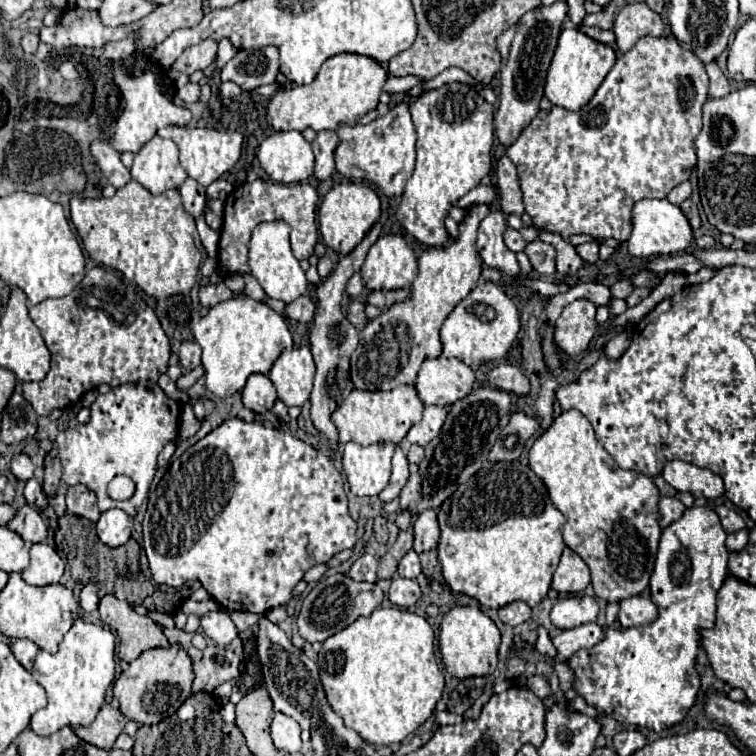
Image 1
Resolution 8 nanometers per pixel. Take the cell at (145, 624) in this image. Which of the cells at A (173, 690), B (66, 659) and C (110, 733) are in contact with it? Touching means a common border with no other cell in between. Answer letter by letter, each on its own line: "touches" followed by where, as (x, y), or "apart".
A: touches (148, 649)
B: touches (116, 641)
C: apart

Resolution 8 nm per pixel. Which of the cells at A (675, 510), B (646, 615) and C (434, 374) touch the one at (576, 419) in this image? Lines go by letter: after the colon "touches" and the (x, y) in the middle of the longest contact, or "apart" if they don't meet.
A: touches (658, 514)
B: touches (631, 596)
C: apart

